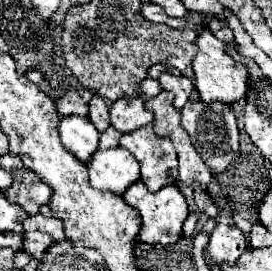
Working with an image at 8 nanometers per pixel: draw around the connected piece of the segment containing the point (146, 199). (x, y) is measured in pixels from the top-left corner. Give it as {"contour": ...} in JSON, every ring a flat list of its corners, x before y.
{"contour":[[135,182,133,186,129,186,123,194,123,200,137,208,141,218,143,218,143,224,141,224,141,232,139,232,139,242,147,242,147,244,175,244,181,236,181,226,189,214,187,210,187,202,183,198,183,194,179,192,179,188,175,184,169,184,169,186,163,186,159,192,149,192,145,188,143,182]]}

